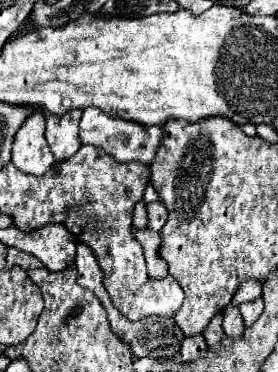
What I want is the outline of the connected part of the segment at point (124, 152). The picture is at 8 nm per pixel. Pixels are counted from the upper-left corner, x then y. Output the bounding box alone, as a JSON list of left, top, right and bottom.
[79,108,161,164]

